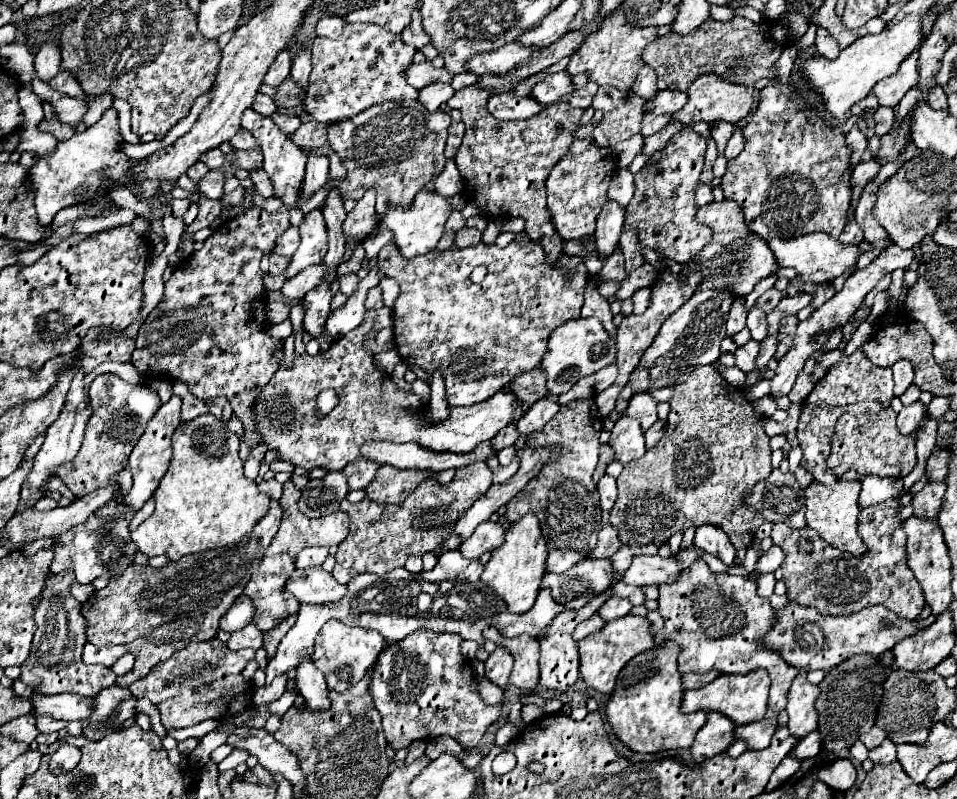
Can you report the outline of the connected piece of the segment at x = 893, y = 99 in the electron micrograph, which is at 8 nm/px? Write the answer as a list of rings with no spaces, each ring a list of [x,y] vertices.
[[[914,52],[910,58],[906,58],[906,62],[902,62],[900,70],[894,76],[890,76],[890,78],[886,78],[874,86],[872,94],[878,98],[880,106],[892,106],[894,108],[904,98],[904,94],[912,86],[916,86],[916,82],[918,82],[916,64],[918,64],[918,52]]]

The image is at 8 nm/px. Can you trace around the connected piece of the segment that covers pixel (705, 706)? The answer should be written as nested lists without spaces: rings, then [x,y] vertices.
[[[756,670],[746,676],[742,674],[718,676],[714,682],[710,682],[704,688],[684,692],[680,710],[682,712],[696,712],[696,710],[712,712],[714,710],[728,716],[734,724],[750,724],[750,722],[758,722],[764,716],[766,706],[768,706],[768,688],[770,688],[770,678],[766,670]]]

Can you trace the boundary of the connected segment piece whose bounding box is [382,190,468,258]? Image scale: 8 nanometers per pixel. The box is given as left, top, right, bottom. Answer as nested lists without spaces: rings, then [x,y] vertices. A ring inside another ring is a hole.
[[[420,190],[412,202],[410,208],[392,208],[384,214],[382,224],[388,226],[394,232],[394,242],[400,248],[400,254],[404,258],[416,258],[422,254],[428,254],[436,248],[442,232],[444,232],[444,224],[450,218],[450,214],[454,210],[462,210],[466,206],[466,196],[464,192],[444,198],[438,192],[430,192],[430,190]]]

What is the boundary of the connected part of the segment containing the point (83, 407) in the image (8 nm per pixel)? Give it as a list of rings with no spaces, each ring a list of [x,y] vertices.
[[[78,374],[78,378],[74,378],[72,382],[72,388],[68,392],[68,398],[66,398],[66,406],[62,408],[62,414],[58,416],[58,420],[46,430],[46,440],[40,448],[40,452],[36,454],[34,458],[34,466],[32,466],[32,472],[28,474],[26,482],[22,484],[22,500],[18,504],[18,512],[24,512],[28,508],[34,506],[34,502],[38,498],[42,498],[42,482],[50,476],[50,470],[58,464],[64,464],[64,462],[70,462],[78,450],[80,450],[80,444],[82,444],[82,438],[84,438],[84,430],[86,430],[86,422],[92,414],[92,408],[88,404],[88,390],[86,390],[86,382],[84,382],[84,376],[86,374]]]

